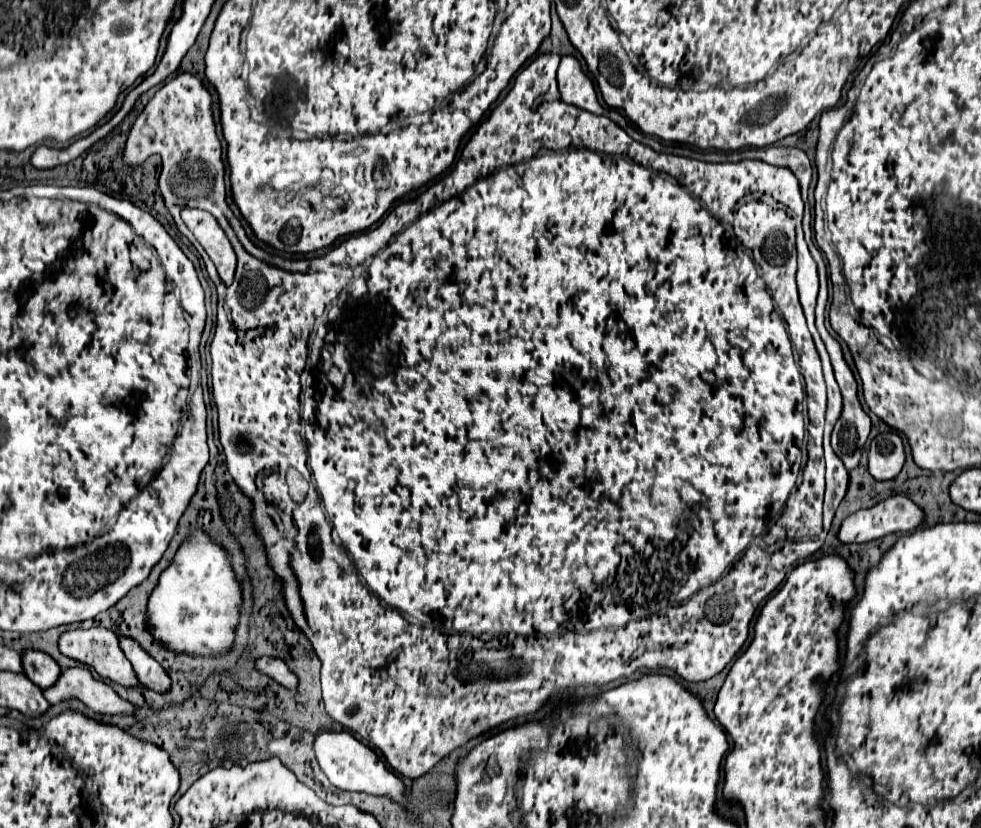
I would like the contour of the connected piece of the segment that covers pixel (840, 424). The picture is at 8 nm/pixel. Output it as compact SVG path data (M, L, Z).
M818 319L818 321L816 321L816 327L818 327L818 331L820 331L820 335L822 335L822 341L824 341L824 345L826 345L828 353L830 353L832 367L834 367L834 375L836 375L836 381L838 381L838 385L840 385L842 397L844 397L842 415L840 415L840 419L836 421L836 427L834 427L834 431L832 431L832 449L834 449L834 453L844 461L846 469L850 471L850 469L854 469L854 467L860 463L860 457L862 457L862 451L864 451L864 443L866 443L866 439L868 439L868 435L870 435L870 417L864 413L864 409L862 409L862 405L860 405L860 401L858 401L858 383L856 383L854 375L852 375L852 369L848 367L848 363L846 363L846 359L844 359L844 353L842 353L840 343L826 331L824 319Z

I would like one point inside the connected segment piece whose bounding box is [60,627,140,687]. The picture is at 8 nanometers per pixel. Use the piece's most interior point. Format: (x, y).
(100, 648)

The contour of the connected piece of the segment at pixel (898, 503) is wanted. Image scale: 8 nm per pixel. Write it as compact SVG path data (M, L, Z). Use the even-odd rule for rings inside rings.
M892 495L872 509L852 513L840 527L842 543L864 543L888 533L910 533L924 521L924 511L904 495Z

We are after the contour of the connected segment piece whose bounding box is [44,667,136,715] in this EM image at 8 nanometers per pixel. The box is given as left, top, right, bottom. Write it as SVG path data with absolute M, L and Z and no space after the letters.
M86 667L64 669L56 685L44 691L44 697L52 705L78 699L88 709L100 715L120 715L120 713L132 715L136 711L136 707L126 699L122 699L108 683L94 679Z

